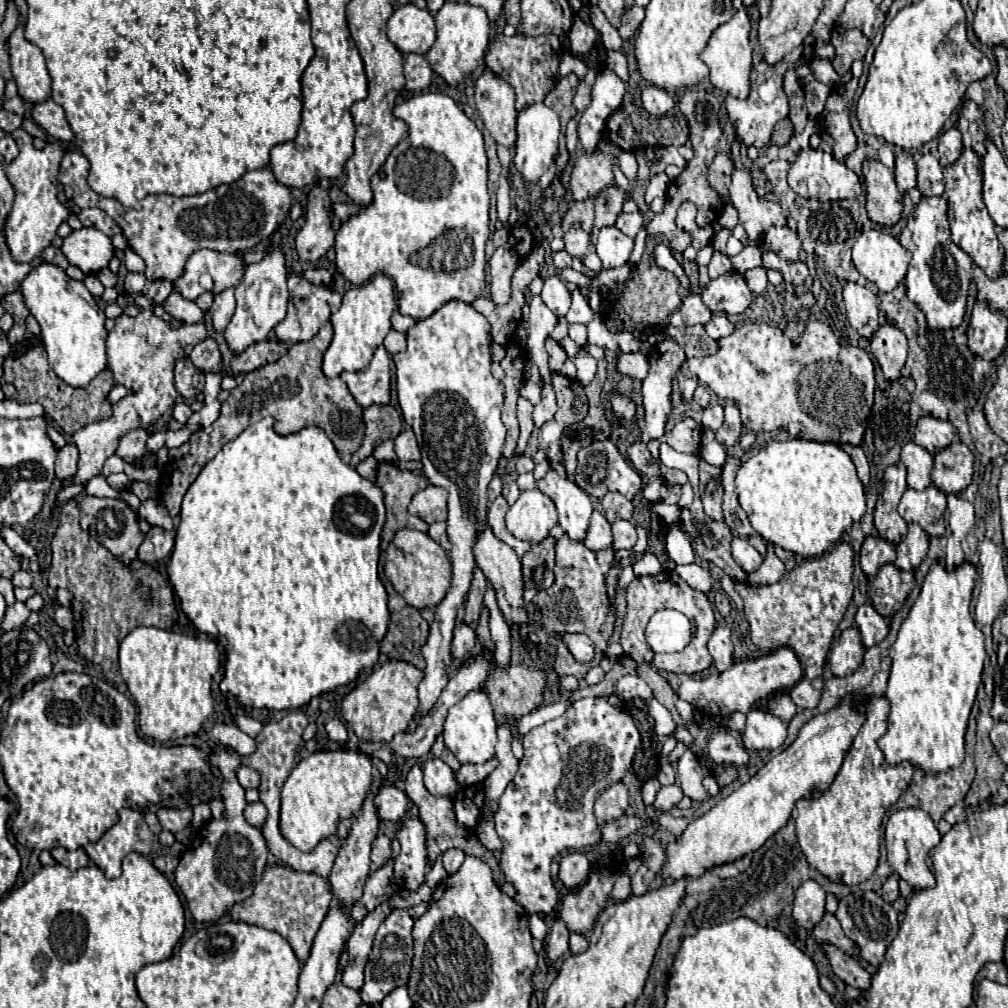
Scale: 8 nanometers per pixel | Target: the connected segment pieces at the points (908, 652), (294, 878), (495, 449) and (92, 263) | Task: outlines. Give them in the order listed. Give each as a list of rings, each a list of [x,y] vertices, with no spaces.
[[[941,561],[933,563],[923,581],[919,597],[915,599],[909,615],[901,623],[897,641],[889,651],[889,657],[893,661],[889,685],[885,691],[885,697],[891,703],[891,713],[887,719],[889,727],[887,733],[879,739],[879,747],[887,763],[891,765],[907,759],[913,765],[921,765],[927,773],[939,773],[957,767],[963,761],[965,755],[963,737],[977,695],[977,687],[982,682],[983,659],[985,659],[985,647],[983,647],[985,637],[969,613],[969,601],[971,601],[975,577],[977,577],[977,567],[969,561],[963,561],[953,569],[945,567],[945,563]]]
[[[269,863],[263,873],[263,879],[253,889],[253,895],[241,903],[235,903],[229,909],[229,917],[237,923],[249,923],[279,933],[283,939],[289,941],[297,959],[305,963],[313,945],[313,937],[319,931],[319,925],[325,919],[331,901],[331,885],[325,877],[317,873],[291,871],[287,867]]]
[[[453,299],[437,309],[431,317],[421,319],[407,331],[407,349],[403,353],[393,355],[397,367],[397,395],[399,405],[405,419],[413,419],[413,431],[417,435],[417,443],[421,449],[421,461],[425,477],[433,485],[441,485],[449,491],[449,517],[447,517],[447,533],[449,541],[453,543],[451,557],[453,557],[453,581],[451,589],[447,591],[445,599],[437,605],[435,621],[431,625],[429,639],[423,647],[425,657],[425,677],[419,683],[419,707],[415,711],[415,721],[419,721],[427,711],[435,705],[441,691],[445,689],[449,677],[447,669],[453,663],[451,657],[451,639],[455,627],[455,613],[457,607],[463,605],[465,595],[471,585],[473,577],[473,539],[483,529],[487,519],[487,485],[499,465],[499,457],[505,443],[505,427],[501,423],[501,409],[503,409],[503,383],[491,375],[491,335],[487,319],[477,313],[469,303]]]
[[[93,227],[71,231],[71,235],[63,239],[61,251],[65,253],[67,261],[77,265],[85,275],[99,273],[113,257],[111,239]]]

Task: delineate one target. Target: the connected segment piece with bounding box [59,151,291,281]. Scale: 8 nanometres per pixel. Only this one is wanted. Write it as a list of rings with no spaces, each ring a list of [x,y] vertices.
[[[67,151],[63,161],[61,161],[59,181],[63,185],[73,187],[73,201],[79,209],[99,207],[121,227],[129,247],[145,261],[145,277],[149,281],[155,281],[155,279],[175,281],[183,273],[183,265],[185,265],[187,257],[191,253],[199,251],[199,249],[213,249],[213,251],[219,251],[219,253],[245,253],[245,251],[249,251],[261,239],[267,239],[283,223],[283,219],[285,219],[285,215],[289,213],[289,207],[291,207],[291,191],[275,179],[275,175],[269,167],[247,171],[239,181],[235,181],[231,185],[221,185],[217,189],[211,189],[207,193],[193,195],[193,197],[149,195],[149,197],[145,197],[145,203],[143,203],[141,209],[123,207],[115,199],[101,197],[99,193],[95,193],[87,185],[87,177],[89,177],[89,161],[85,159],[85,155],[79,153],[79,151]]]

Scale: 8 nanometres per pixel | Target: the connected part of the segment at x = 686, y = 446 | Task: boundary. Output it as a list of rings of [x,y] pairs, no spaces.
[[[683,419],[671,431],[667,431],[661,437],[661,441],[665,441],[667,445],[681,453],[699,453],[701,431],[703,431],[701,425],[697,425],[693,419]]]

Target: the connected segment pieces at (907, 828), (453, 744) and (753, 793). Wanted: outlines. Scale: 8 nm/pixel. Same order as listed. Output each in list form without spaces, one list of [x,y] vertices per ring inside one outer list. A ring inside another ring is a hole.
[[[907,807],[891,813],[885,825],[885,845],[887,845],[887,861],[889,865],[899,873],[901,879],[905,879],[915,889],[935,887],[935,877],[927,867],[927,855],[929,851],[941,841],[941,835],[933,823],[933,819],[923,809]]]
[[[483,689],[467,693],[459,703],[449,709],[445,719],[445,745],[459,759],[459,763],[485,763],[495,757],[497,743],[497,723],[493,717],[493,707]]]
[[[851,699],[827,715],[817,715],[805,723],[799,737],[779,755],[775,755],[763,769],[757,771],[745,785],[721,799],[705,815],[693,819],[683,831],[681,839],[667,843],[667,861],[659,871],[661,879],[701,877],[705,871],[733,863],[753,851],[757,851],[779,827],[787,823],[795,803],[801,797],[811,797],[827,789],[827,783],[835,779],[845,753],[851,747],[851,739],[863,725],[863,715],[851,707]]]

